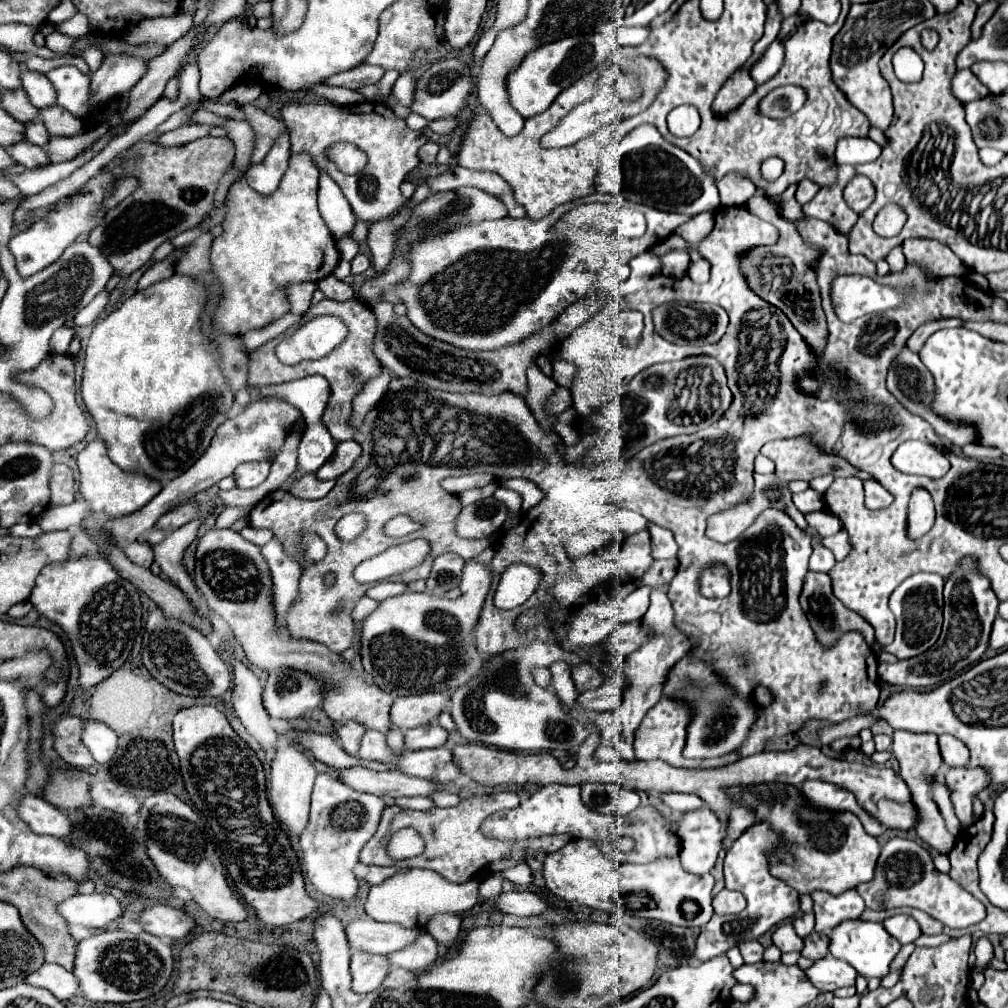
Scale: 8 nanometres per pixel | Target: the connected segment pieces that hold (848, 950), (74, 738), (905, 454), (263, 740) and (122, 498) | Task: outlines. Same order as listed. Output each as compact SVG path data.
M848 919L830 931L828 951L836 959L842 959L848 965L852 965L866 979L886 977L888 967L890 967L894 955L898 953L898 949L900 949L900 943L894 941L892 937L888 937L888 933L884 931L884 927L880 923L870 923L870 921L862 921L862 919Z
M60 717L52 727L56 753L76 769L94 763L90 751L80 741L80 729L82 729L82 719L78 717Z
M922 441L902 443L892 457L892 465L902 473L926 475L932 479L944 477L950 469L946 453L942 453L938 447L922 443Z
M232 657L230 665L234 669L234 687L232 687L234 711L242 725L246 727L246 731L258 739L260 747L270 759L276 755L278 733L270 725L270 715L262 705L262 683L252 673L252 669L246 667L242 661Z
M100 439L88 443L86 449L78 453L78 469L80 469L80 495L88 501L90 509L94 513L100 513L100 515L104 515L108 519L124 517L124 515L140 511L162 489L160 483L156 483L156 481L152 481L152 479L148 479L144 475L120 471L120 467L114 465L108 459L106 445Z

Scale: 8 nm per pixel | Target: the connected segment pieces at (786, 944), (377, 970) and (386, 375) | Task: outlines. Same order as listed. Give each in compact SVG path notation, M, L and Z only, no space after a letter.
M790 921L780 923L774 931L772 931L772 943L782 951L800 951L802 949L802 939L796 935L796 931L792 929Z
M354 951L350 971L352 971L352 991L368 993L382 985L388 975L390 963L384 955L370 955L364 951Z
M382 367L382 373L374 379L368 379L364 385L362 385L362 391L354 397L352 401L352 415L350 415L350 427L358 427L366 413L370 413L372 407L376 407L376 403L384 397L384 393L388 391L388 383L392 379L392 373Z

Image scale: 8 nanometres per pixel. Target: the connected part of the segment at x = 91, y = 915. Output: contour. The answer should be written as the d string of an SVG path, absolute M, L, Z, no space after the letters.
M94 891L90 895L74 895L58 905L58 913L68 923L104 929L122 915L122 905L110 893Z

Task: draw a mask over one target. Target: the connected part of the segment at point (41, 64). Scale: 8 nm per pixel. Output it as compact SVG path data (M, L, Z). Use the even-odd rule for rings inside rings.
M30 57L28 61L26 61L26 67L30 69L30 71L36 71L38 73L48 73L50 69L56 68L59 66L60 59L44 59L41 57Z

